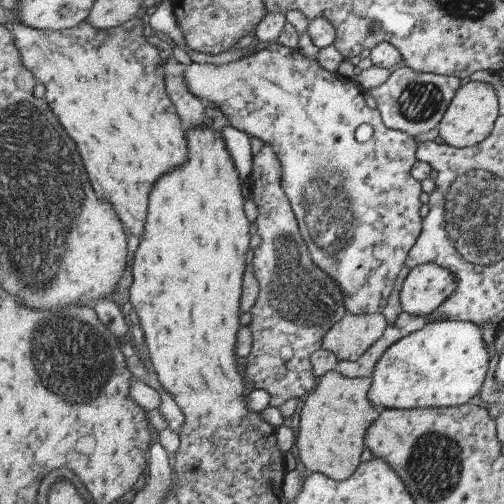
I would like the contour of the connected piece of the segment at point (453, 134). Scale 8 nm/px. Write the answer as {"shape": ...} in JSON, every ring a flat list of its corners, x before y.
{"shape":[[469,81,456,90,437,128,445,144,456,148,470,148,486,140,498,118,498,97,492,84]]}

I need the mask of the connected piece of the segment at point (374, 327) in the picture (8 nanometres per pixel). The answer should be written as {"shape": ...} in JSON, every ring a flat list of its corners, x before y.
{"shape":[[348,313,324,336,322,348,332,351,338,360,358,360,384,334,388,325,382,313]]}

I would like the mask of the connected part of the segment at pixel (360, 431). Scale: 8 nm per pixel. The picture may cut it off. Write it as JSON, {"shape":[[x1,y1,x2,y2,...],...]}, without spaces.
{"shape":[[326,372,317,382,315,392,312,392,304,402,303,411,301,412,300,434,297,442,301,462,304,464,307,472,318,472,324,474,332,480,342,481,350,478,354,470,359,468,360,456,366,448,366,430,372,426,372,422,380,416,380,410,372,406,368,400,368,392,372,386,372,378,348,378,342,376,339,372]]}

